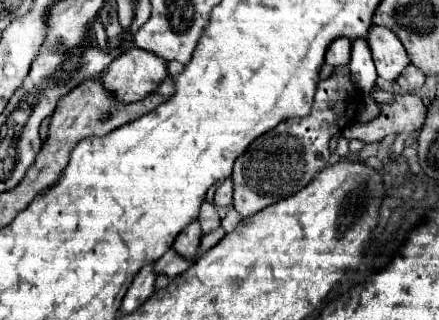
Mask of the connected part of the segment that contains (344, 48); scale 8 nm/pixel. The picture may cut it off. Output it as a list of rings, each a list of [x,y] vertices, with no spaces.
[[[346,37],[336,39],[328,51],[326,51],[326,63],[330,63],[332,67],[342,67],[350,63],[350,53],[352,53],[352,41]]]

